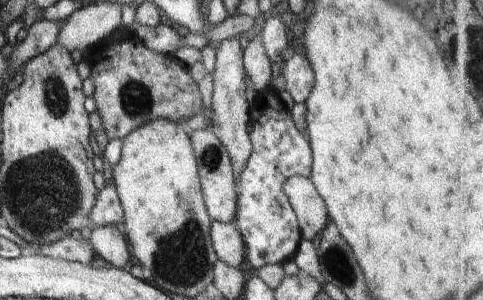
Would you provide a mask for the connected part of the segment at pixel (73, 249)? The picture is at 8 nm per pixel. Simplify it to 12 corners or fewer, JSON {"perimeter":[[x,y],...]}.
{"perimeter":[[87,233],[38,247],[40,256],[90,265],[96,254]]}

